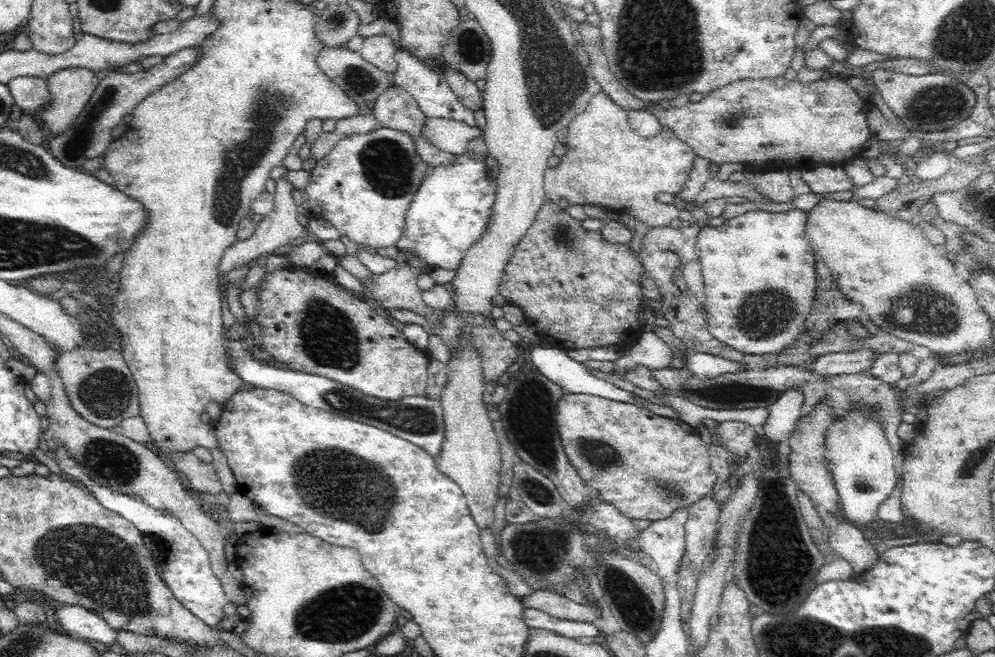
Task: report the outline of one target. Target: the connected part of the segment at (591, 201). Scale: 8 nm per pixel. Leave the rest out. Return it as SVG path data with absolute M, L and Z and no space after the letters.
M602 90L567 127L566 153L556 168L548 168L543 174L546 197L556 202L565 197L569 204L584 205L590 211L600 207L627 209L649 228L668 225L679 218L679 210L673 204L655 204L653 198L657 194L678 196L684 190L697 155L689 144L661 128L649 137L636 134L627 121L627 110L614 105Z

